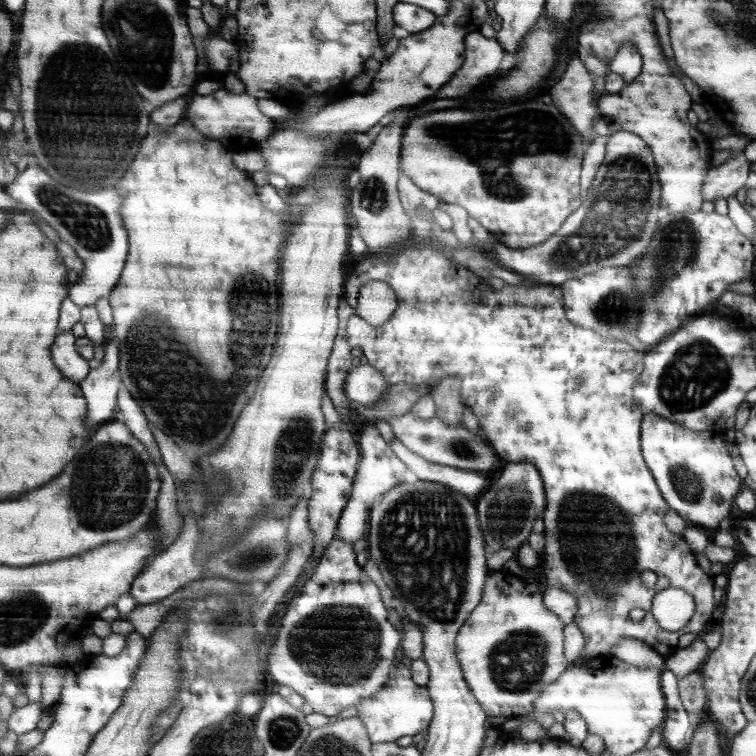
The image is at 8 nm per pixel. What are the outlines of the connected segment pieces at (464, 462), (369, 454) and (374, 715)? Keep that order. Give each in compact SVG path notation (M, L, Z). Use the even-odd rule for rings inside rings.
M408 412L402 416L392 416L388 418L394 436L408 449L418 454L420 458L428 460L434 464L444 464L444 466L454 466L460 470L476 470L476 472L488 472L498 460L495 450L486 443L481 434L472 434L464 427L448 426L442 419L432 417L421 419Z
M374 424L366 425L363 428L358 444L360 460L352 484L352 495L348 504L343 509L336 533L338 538L348 543L357 542L366 535L370 510L380 504L382 498L392 488L404 483L408 472L407 466L392 452L391 447L384 441L384 438L380 435L380 431L378 431Z
M401 661L385 687L368 699L361 699L356 704L358 717L366 725L369 731L369 739L377 742L394 742L403 736L414 736L418 733L426 735L427 728L433 720L433 699L429 695L429 689L416 684L412 680L412 669L406 667Z

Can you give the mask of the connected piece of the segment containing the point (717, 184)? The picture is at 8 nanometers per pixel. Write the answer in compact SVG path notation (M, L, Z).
M740 154L718 167L712 167L702 185L704 201L714 202L716 198L728 198L737 193L747 183L749 166L750 163Z

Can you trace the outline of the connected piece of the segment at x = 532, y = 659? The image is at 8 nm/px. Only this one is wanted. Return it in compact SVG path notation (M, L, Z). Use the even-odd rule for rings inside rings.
M494 571L490 580L486 580L486 600L482 608L466 619L466 628L458 638L458 656L462 656L462 668L466 668L466 680L474 688L478 704L485 708L491 726L501 728L510 719L528 715L533 708L534 700L568 668L564 658L564 624L559 616L542 604L542 590L538 584L528 584L518 576L506 572Z

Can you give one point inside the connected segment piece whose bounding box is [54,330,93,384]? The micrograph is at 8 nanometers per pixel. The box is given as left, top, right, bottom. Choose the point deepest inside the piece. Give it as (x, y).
(68, 356)

